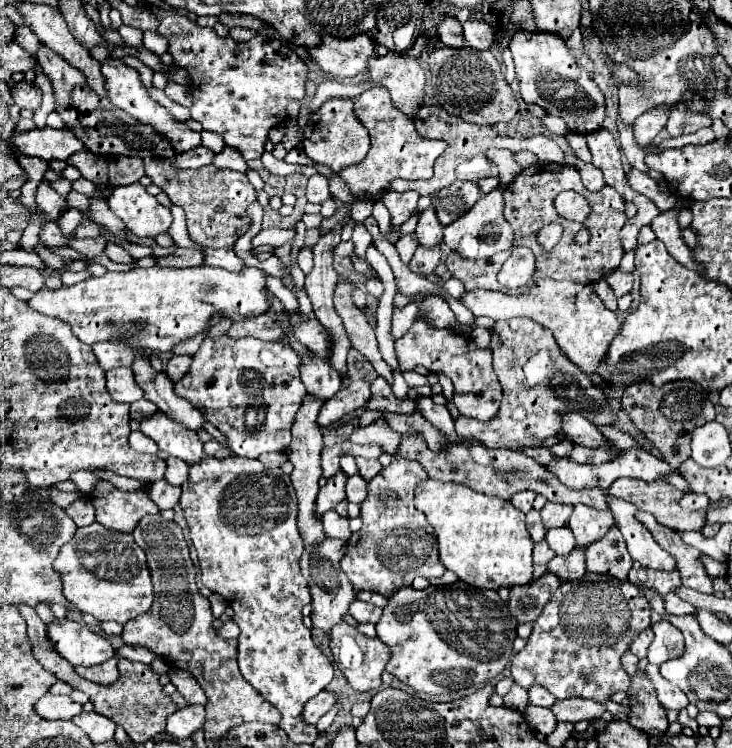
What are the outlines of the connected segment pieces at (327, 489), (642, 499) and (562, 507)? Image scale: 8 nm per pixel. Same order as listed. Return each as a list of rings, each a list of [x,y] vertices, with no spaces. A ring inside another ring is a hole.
[[[339,469],[329,481],[327,485],[319,491],[317,495],[317,503],[315,503],[315,511],[317,511],[317,519],[321,519],[321,513],[335,509],[337,503],[341,503],[345,499],[345,473]]]
[[[617,479],[611,487],[609,493],[615,497],[621,497],[625,501],[635,503],[641,511],[649,511],[661,525],[675,529],[675,531],[701,531],[705,527],[707,521],[707,511],[701,509],[701,513],[693,513],[687,509],[681,509],[679,501],[681,501],[681,491],[671,487],[665,481],[653,481],[653,483],[645,483],[639,479]]]
[[[545,503],[545,507],[541,509],[541,517],[545,527],[563,527],[567,525],[569,517],[571,517],[573,505],[565,505],[565,503]]]

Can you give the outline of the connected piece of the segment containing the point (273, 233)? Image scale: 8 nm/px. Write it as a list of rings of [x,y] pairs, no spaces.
[[[261,229],[251,241],[253,241],[253,247],[259,247],[259,245],[281,247],[283,243],[291,243],[293,235],[295,235],[293,229],[285,229],[285,231],[283,229]]]

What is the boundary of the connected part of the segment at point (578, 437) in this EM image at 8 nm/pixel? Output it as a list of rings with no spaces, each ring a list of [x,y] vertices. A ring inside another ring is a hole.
[[[579,413],[565,415],[561,433],[569,435],[573,443],[583,445],[583,447],[603,447],[603,449],[611,449],[609,439],[595,425],[591,425],[585,417],[581,417]]]

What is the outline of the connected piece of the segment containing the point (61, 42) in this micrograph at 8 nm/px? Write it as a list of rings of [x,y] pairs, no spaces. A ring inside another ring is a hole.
[[[23,3],[23,5],[19,5],[19,11],[21,11],[21,15],[25,17],[25,25],[29,25],[31,31],[33,31],[49,49],[53,49],[57,55],[61,55],[69,65],[73,65],[73,67],[77,67],[79,71],[83,71],[85,77],[87,77],[87,85],[89,85],[97,95],[107,97],[105,81],[103,81],[103,75],[101,75],[101,63],[95,61],[95,59],[91,59],[89,49],[85,49],[83,45],[79,45],[79,43],[71,37],[71,33],[69,33],[69,29],[67,29],[65,21],[63,21],[61,15],[57,13],[57,9],[53,9],[53,5]]]

